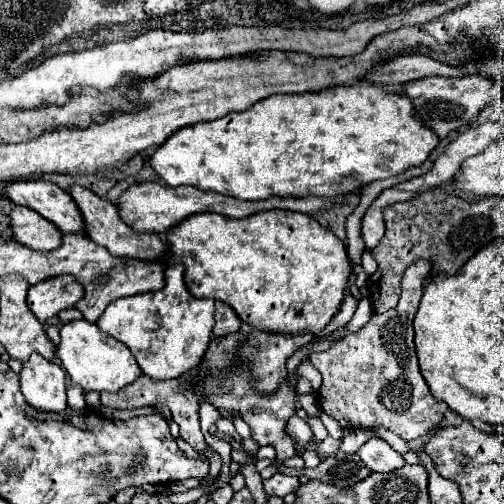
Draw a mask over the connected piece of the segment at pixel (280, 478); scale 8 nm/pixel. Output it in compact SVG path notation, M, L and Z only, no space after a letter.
M276 472L272 478L264 480L264 492L268 496L280 496L280 498L284 498L286 494L290 494L290 492L294 492L298 488L300 488L298 476L286 476L286 474Z

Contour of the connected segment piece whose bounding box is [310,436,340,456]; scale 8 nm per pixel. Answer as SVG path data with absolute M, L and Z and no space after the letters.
M326 438L326 440L322 440L322 442L312 442L310 444L310 448L314 446L314 444L318 444L316 446L316 452L322 452L322 454L326 454L326 456L332 456L332 454L336 454L338 450L340 450L340 440L336 440L336 438Z

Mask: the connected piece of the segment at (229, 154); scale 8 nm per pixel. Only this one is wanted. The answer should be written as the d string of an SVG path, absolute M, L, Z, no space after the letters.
M358 82L354 86L336 86L320 92L268 96L244 112L180 128L152 154L150 164L168 186L196 186L238 200L266 200L270 196L334 198L360 190L374 180L398 176L414 166L422 166L438 142L436 132L414 116L410 98L386 92L380 84Z

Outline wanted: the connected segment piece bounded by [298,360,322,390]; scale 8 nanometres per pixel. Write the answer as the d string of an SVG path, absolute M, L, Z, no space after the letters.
M304 360L300 366L298 366L298 376L302 376L302 378L310 378L310 382L312 382L312 388L314 390L318 390L320 388L320 384L322 384L322 378L320 378L320 372L308 362L308 360Z

